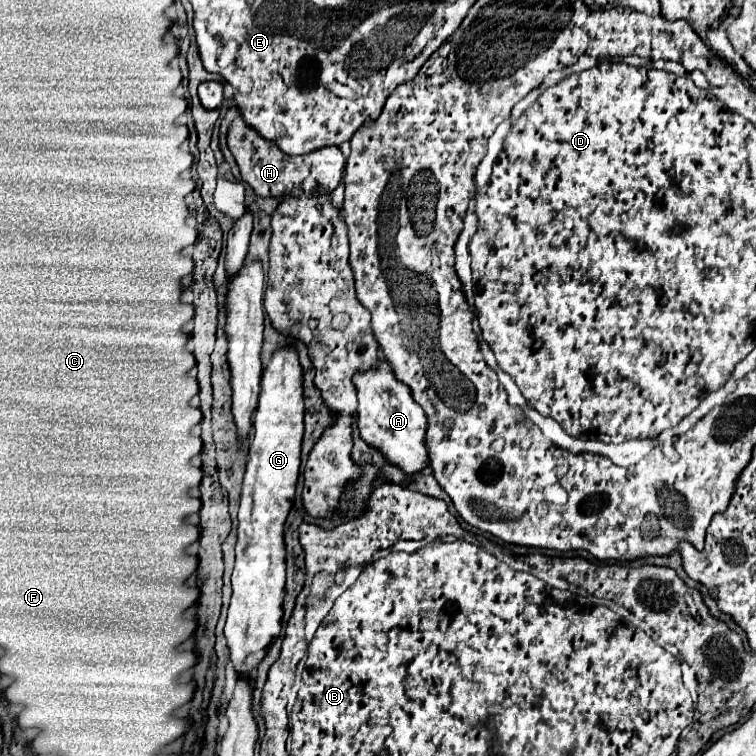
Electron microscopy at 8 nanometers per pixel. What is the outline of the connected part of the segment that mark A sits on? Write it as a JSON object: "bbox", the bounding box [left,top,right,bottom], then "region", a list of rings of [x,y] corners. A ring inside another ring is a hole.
{"bbox":[354,359,430,477],"region":[[[382,359],[378,367],[358,373],[354,377],[354,385],[358,389],[360,437],[378,453],[382,453],[388,463],[400,467],[408,477],[426,469],[430,465],[430,453],[426,447],[426,413],[418,403],[414,403],[410,389],[394,379],[390,365]]]}

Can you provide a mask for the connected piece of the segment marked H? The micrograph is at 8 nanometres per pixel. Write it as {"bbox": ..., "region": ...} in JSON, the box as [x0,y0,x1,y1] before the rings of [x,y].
{"bbox":[226,117,346,197],"region":[[[236,117],[230,123],[226,139],[228,149],[232,151],[236,165],[240,169],[242,181],[248,183],[260,197],[282,197],[284,193],[298,193],[302,191],[302,181],[306,177],[316,179],[320,183],[320,191],[334,191],[344,173],[346,157],[338,147],[322,147],[318,151],[312,151],[310,155],[298,155],[298,157],[282,155],[282,151],[278,151],[274,143],[266,143],[266,139],[262,139],[256,131],[250,131],[250,127],[246,127],[242,117]]]}

